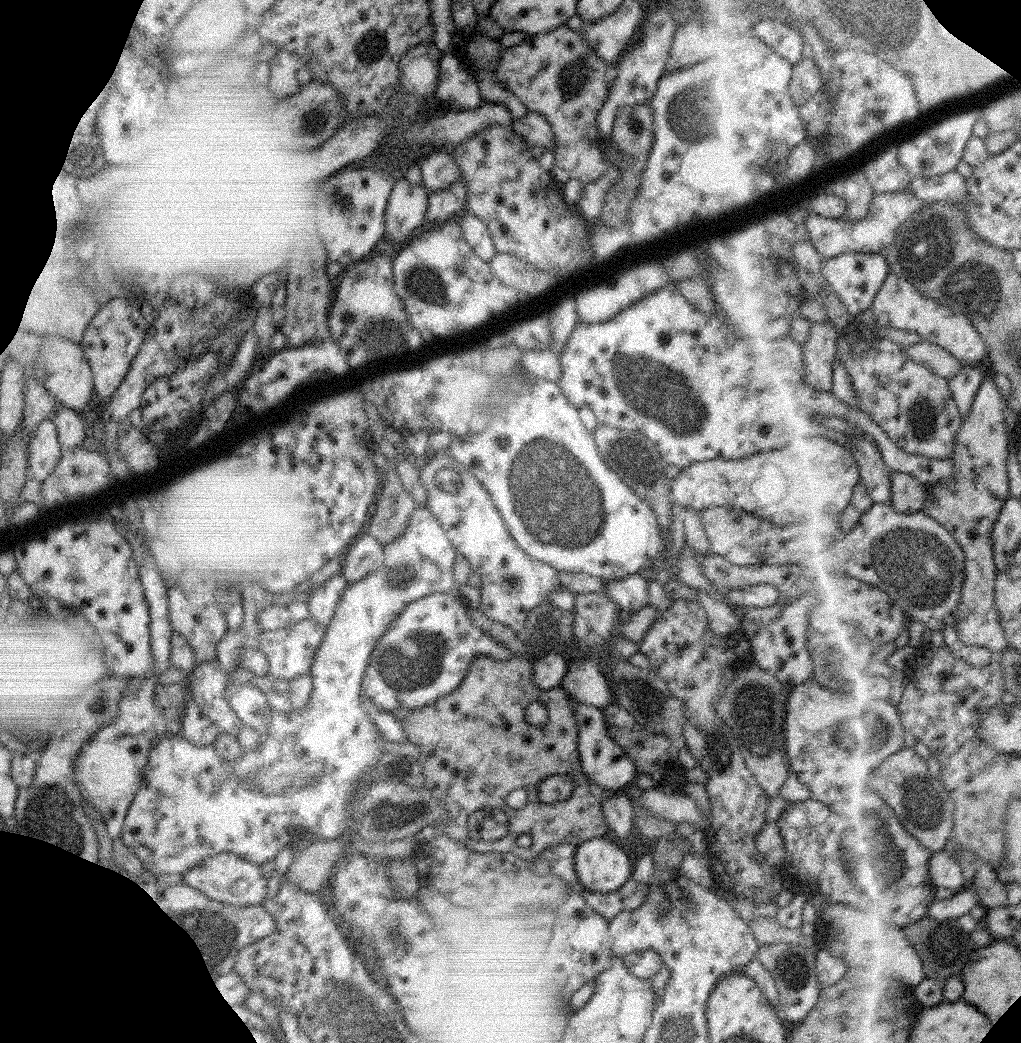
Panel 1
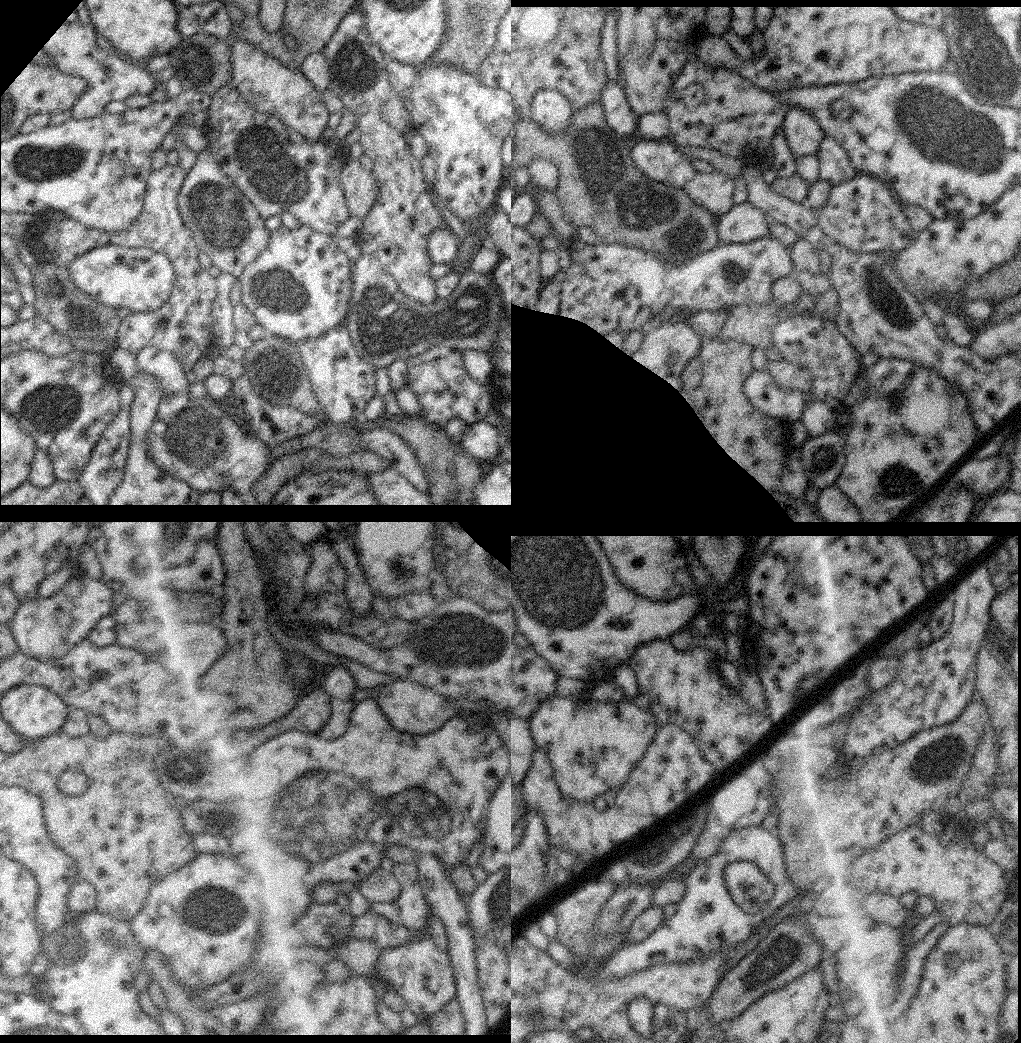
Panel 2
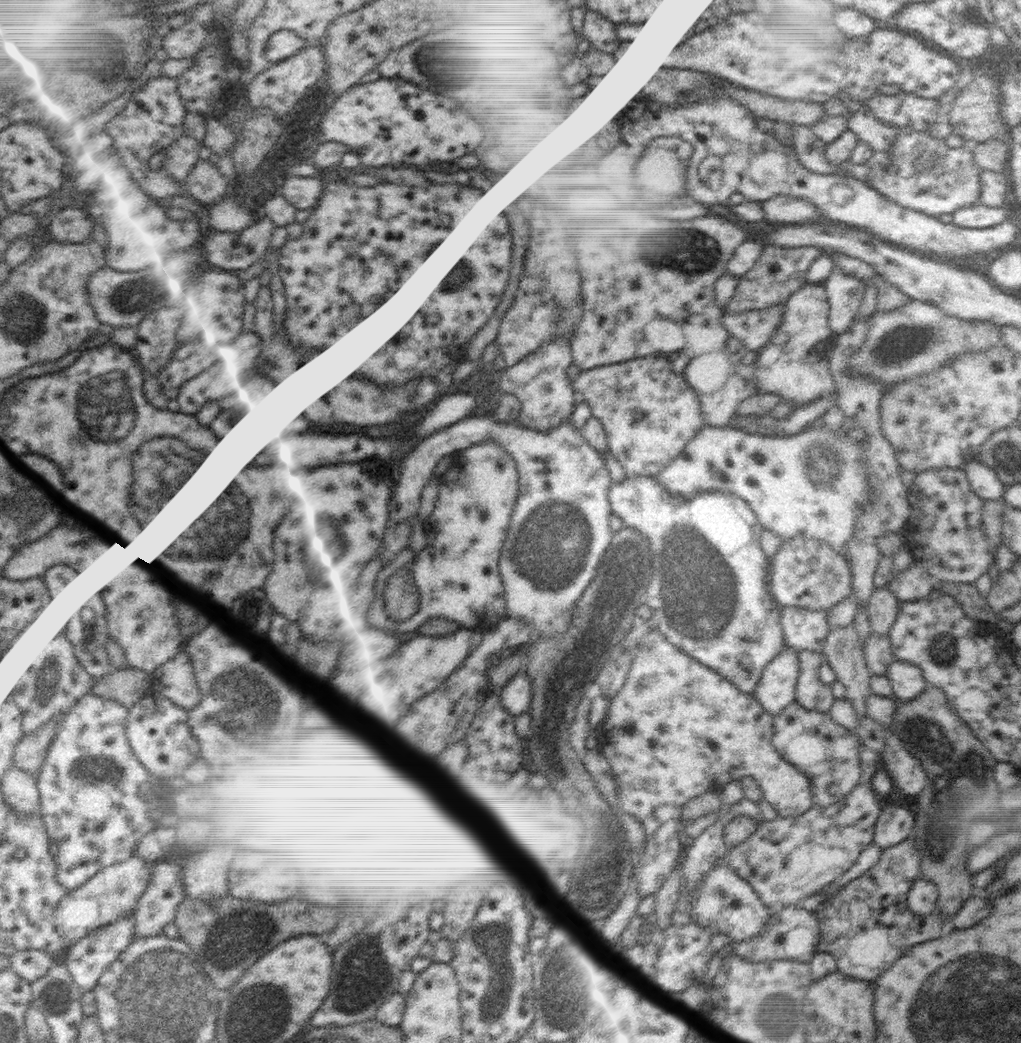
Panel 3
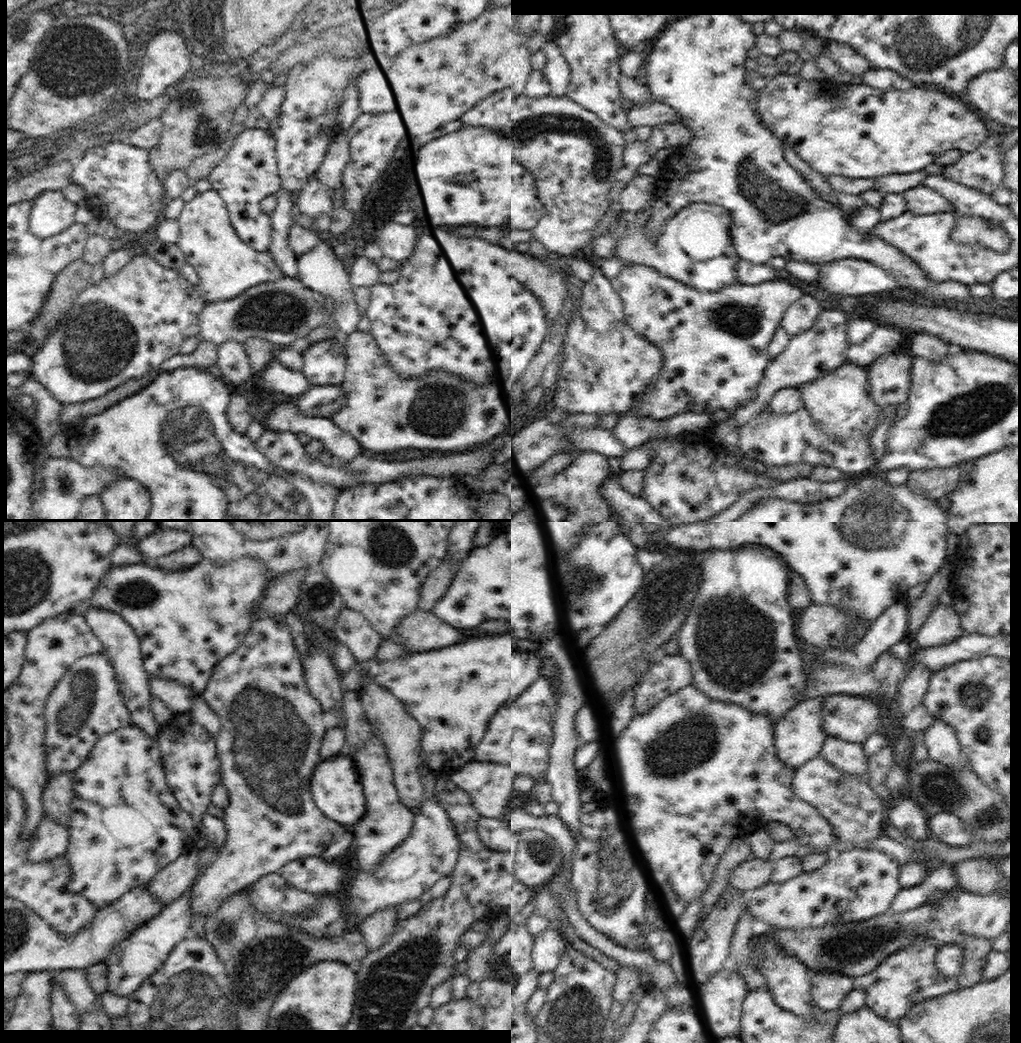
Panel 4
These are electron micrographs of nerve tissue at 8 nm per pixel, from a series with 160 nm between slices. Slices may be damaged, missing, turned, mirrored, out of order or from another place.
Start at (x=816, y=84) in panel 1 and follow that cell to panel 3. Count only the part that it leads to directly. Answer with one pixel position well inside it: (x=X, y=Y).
(x=1012, y=451)

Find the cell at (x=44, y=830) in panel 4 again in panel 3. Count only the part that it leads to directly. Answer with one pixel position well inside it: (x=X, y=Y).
(x=21, y=790)

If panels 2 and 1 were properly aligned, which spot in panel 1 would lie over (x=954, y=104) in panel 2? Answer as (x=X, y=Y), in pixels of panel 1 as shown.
(x=666, y=423)

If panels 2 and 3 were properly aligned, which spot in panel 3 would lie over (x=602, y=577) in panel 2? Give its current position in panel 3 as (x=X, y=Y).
(x=516, y=514)

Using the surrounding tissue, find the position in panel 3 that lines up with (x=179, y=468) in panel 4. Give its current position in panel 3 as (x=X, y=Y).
(x=102, y=438)

